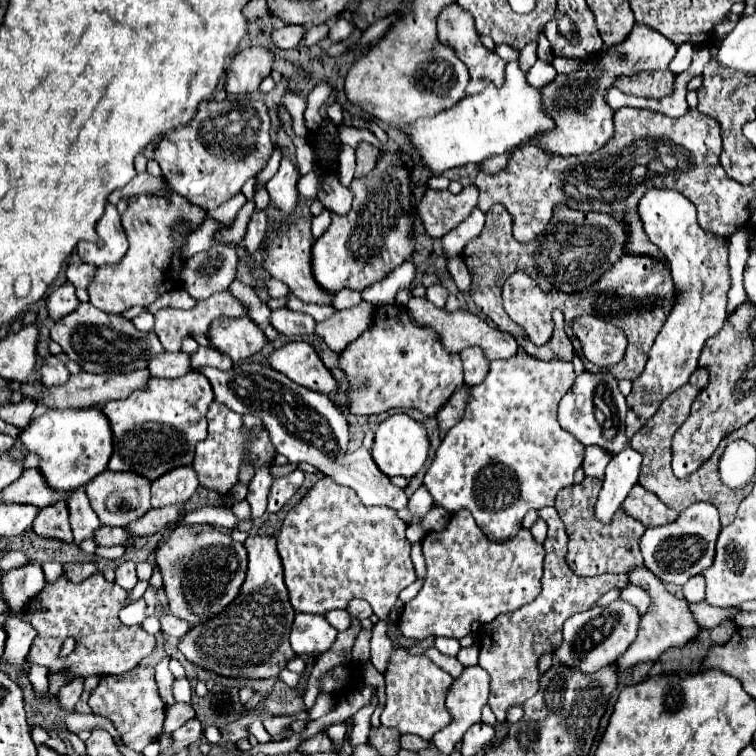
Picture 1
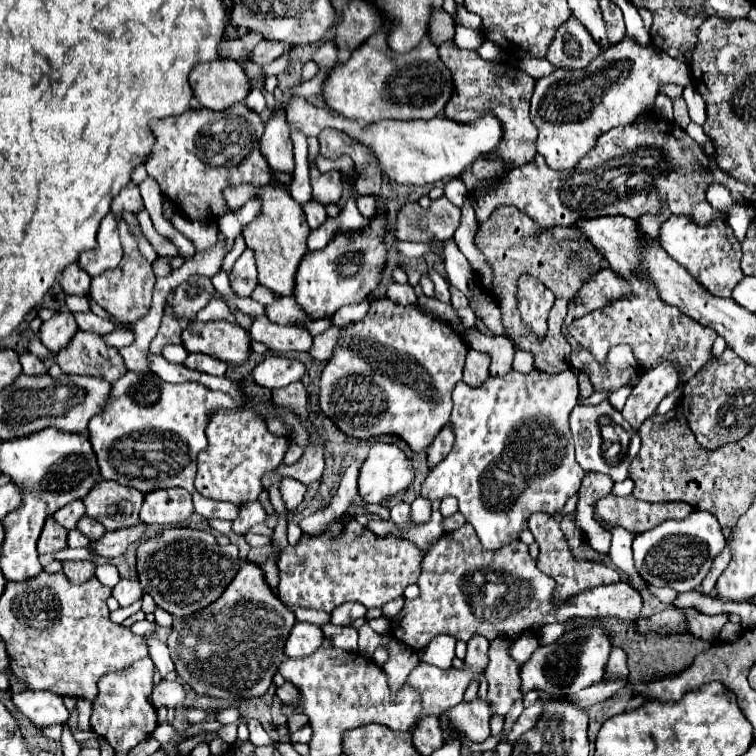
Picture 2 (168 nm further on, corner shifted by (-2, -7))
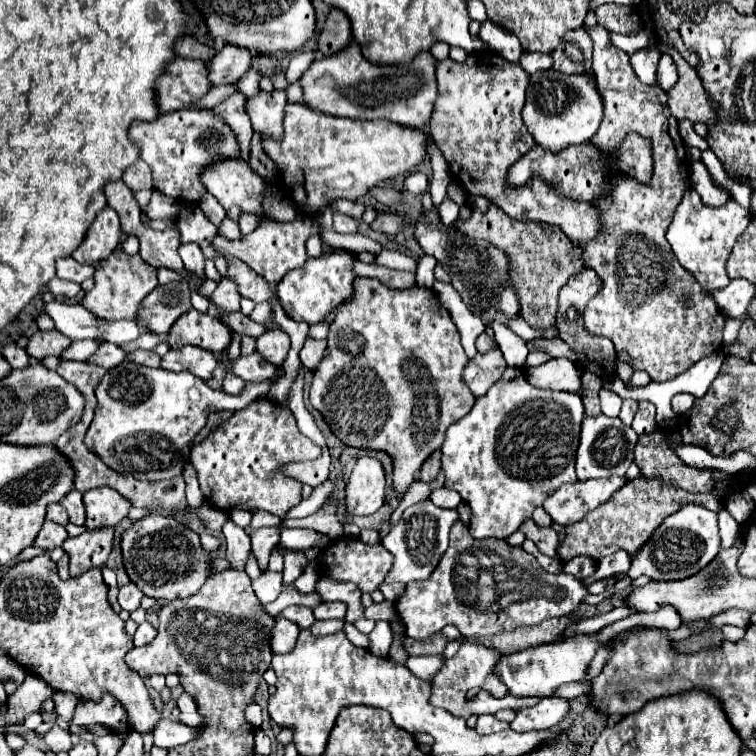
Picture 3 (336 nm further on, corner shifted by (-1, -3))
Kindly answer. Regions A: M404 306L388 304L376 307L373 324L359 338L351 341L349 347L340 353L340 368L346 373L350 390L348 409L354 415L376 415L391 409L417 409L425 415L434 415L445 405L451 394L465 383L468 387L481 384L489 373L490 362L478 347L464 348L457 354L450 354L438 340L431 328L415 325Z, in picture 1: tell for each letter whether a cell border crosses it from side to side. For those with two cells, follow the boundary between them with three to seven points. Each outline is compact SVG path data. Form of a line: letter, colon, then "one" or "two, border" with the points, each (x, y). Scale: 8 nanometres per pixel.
A: two, border (458, 355), (462, 366), (464, 382)

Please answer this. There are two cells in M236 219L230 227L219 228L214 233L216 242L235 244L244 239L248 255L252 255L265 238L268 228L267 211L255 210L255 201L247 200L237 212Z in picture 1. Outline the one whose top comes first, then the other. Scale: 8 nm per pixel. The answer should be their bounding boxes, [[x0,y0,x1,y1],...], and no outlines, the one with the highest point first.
[[213,200,255,246],[244,210,268,255]]

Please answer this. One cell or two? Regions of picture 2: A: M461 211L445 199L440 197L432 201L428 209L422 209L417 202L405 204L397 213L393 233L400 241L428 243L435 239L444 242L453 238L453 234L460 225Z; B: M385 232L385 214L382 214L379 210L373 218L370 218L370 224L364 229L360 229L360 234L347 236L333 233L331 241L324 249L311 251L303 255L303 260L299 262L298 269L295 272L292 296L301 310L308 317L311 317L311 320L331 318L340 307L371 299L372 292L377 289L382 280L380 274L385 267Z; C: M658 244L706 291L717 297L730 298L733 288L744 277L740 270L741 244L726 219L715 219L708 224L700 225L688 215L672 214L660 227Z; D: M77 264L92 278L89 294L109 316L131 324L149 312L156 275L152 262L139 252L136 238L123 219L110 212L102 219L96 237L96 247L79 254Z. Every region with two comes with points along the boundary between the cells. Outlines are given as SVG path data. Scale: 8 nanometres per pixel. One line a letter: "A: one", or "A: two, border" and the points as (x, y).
A: one
B: one
C: one
D: two, border (118, 220), (117, 230), (122, 249), (119, 262), (114, 267), (91, 277)

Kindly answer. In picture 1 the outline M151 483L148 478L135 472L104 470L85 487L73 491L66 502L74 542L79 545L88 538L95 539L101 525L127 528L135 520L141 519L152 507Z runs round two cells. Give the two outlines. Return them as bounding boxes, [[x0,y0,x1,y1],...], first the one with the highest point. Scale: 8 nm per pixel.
[[84,470,151,527],[66,487,102,545]]

